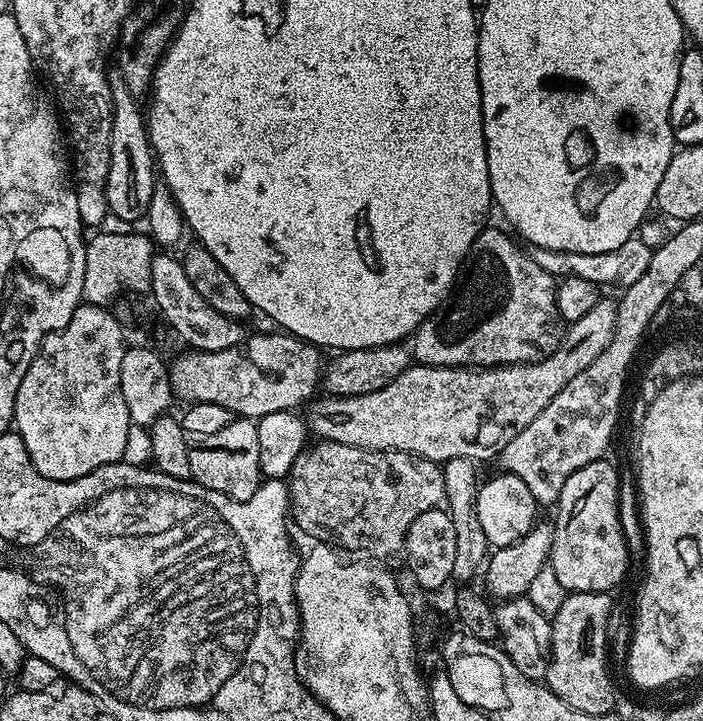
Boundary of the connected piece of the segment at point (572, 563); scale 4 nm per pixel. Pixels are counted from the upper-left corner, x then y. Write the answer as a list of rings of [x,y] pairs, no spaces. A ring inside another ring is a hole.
[[[595,460],[582,466],[582,470],[574,470],[574,474],[566,478],[566,486],[562,486],[560,499],[554,505],[556,524],[552,528],[550,567],[558,582],[562,582],[565,593],[611,593],[628,572],[628,540],[624,537],[624,524],[620,521],[620,476],[610,460]]]

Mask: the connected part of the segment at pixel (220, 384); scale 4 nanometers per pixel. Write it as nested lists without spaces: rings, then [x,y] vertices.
[[[280,330],[272,331],[276,332],[264,332],[261,336],[249,335],[238,346],[230,346],[230,350],[184,350],[176,361],[171,361],[168,369],[173,393],[179,399],[181,396],[196,404],[217,404],[232,412],[228,414],[240,418],[291,412],[299,409],[299,404],[307,405],[317,395],[322,384],[321,349],[297,336],[289,336]]]

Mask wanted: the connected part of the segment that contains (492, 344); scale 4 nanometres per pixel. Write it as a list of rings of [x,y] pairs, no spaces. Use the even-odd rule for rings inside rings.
[[[492,226],[485,227],[471,244],[462,265],[464,288],[457,287],[431,316],[424,317],[410,337],[410,352],[417,361],[426,362],[430,368],[494,368],[533,364],[558,350],[564,339],[566,324],[560,319],[556,305],[557,277],[538,266],[532,255],[523,252],[519,248],[521,245],[505,232],[499,232]]]

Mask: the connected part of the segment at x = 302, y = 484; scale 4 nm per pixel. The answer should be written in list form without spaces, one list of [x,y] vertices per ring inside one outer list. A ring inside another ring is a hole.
[[[331,442],[314,444],[300,453],[290,473],[290,516],[295,527],[297,524],[306,535],[317,536],[320,539],[317,541],[368,558],[399,557],[404,550],[410,522],[414,522],[418,514],[426,514],[426,510],[445,503],[444,470],[435,460],[425,460],[410,452],[371,452],[368,448]]]

